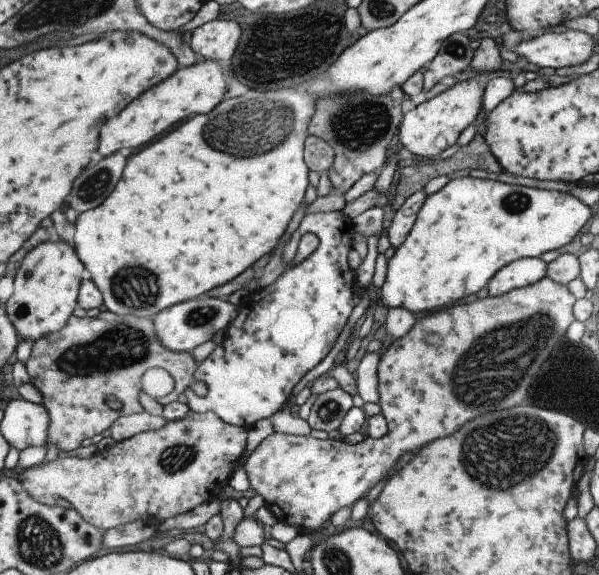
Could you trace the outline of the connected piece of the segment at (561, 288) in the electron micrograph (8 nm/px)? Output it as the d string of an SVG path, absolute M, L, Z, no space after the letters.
M544 277L499 296L477 298L468 303L456 303L426 313L402 337L392 341L379 356L376 370L379 395L377 404L387 423L386 434L378 439L364 437L357 444L350 444L344 439L319 440L310 434L304 436L272 432L243 461L249 487L263 497L264 505L277 521L295 528L304 527L312 532L337 509L351 509L351 505L366 495L403 453L414 453L425 443L454 433L462 423L482 411L498 411L520 405L538 367L544 363L556 341L564 337L566 328L572 323L571 307L575 300L565 285Z

